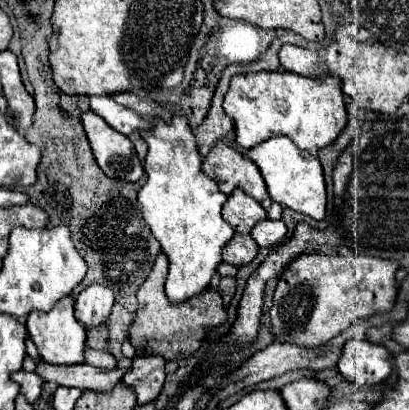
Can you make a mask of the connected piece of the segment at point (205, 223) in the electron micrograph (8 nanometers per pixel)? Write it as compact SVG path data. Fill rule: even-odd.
M169 103L159 105L171 111L173 119L167 123L153 117L153 125L147 131L141 131L149 151L145 157L147 183L141 187L137 199L145 223L161 243L163 253L169 257L169 275L165 281L167 297L169 301L179 303L209 287L209 281L221 263L221 251L233 237L233 227L221 217L221 207L227 201L227 195L219 191L217 181L203 173L203 157L197 151L195 135L183 109Z

